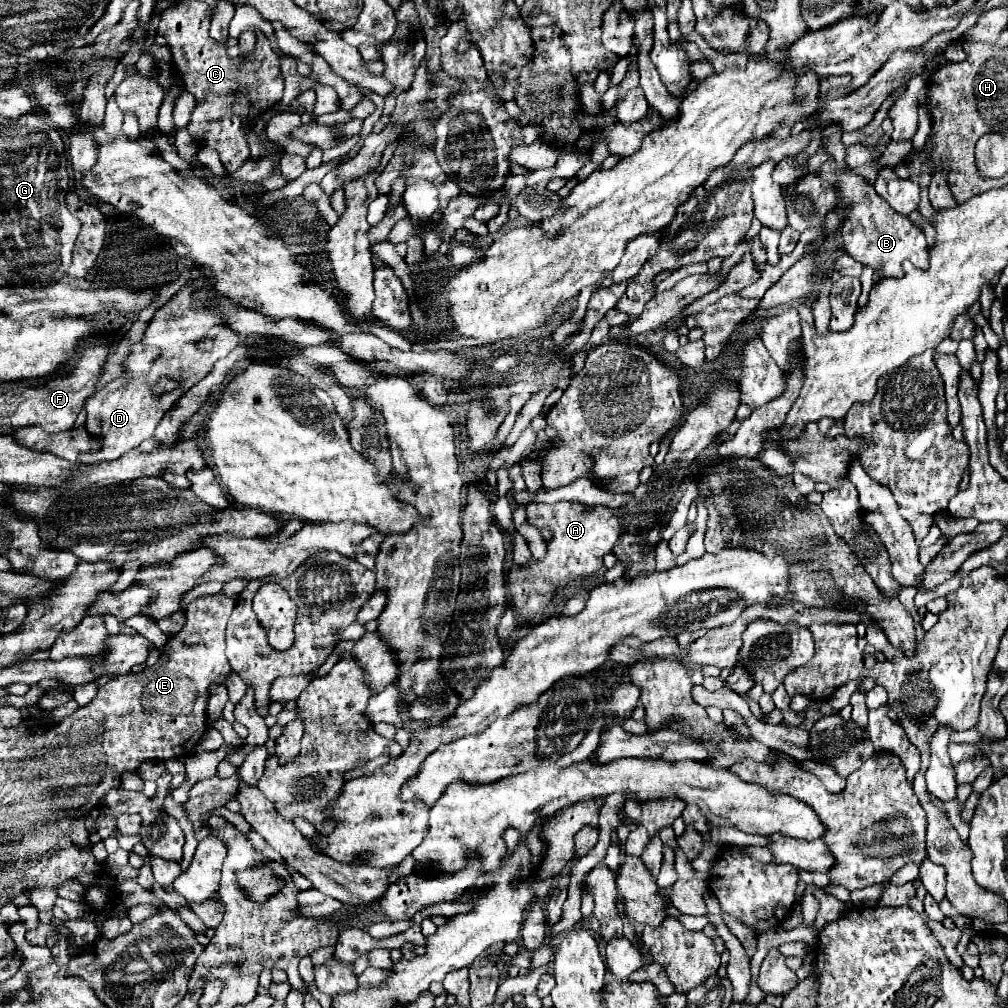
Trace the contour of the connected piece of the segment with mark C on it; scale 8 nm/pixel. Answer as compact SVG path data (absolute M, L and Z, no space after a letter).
M180 3L180 7L176 9L166 9L160 13L160 23L158 23L158 35L166 37L170 49L172 49L172 59L174 59L174 69L178 73L178 77L182 79L186 91L194 93L196 97L196 109L190 117L188 123L188 133L206 147L218 152L220 161L228 171L235 171L243 166L250 158L250 150L247 143L246 129L252 125L252 117L260 115L262 111L274 107L276 103L281 102L284 92L284 79L280 75L280 61L276 51L270 47L268 37L256 29L256 49L250 55L242 55L242 57L232 58L226 55L226 47L216 43L209 35L210 28L210 7L206 3Z

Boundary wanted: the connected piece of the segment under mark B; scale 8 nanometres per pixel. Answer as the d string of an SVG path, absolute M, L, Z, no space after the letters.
M828 125L824 127L824 149L832 157L840 169L836 175L836 187L840 195L840 205L844 209L844 221L842 221L842 239L844 249L862 265L870 265L874 271L880 271L882 277L900 277L902 261L910 259L916 267L926 269L928 267L928 243L924 237L924 231L916 227L910 217L894 211L872 187L868 179L862 175L856 175L852 171L846 171L846 145L842 143L844 129L840 125Z

